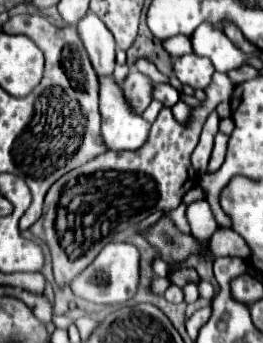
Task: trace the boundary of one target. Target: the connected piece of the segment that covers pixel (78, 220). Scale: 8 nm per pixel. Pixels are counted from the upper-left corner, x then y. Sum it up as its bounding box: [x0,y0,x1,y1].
[30,71,232,285]

